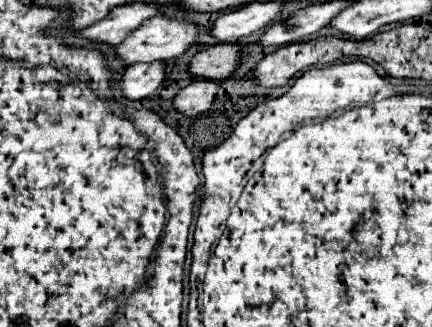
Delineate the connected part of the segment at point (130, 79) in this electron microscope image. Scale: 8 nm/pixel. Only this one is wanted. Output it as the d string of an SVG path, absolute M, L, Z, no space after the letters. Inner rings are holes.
M141 62L141 64L125 68L119 88L123 98L135 102L135 100L143 100L151 96L159 88L163 78L165 78L163 62Z

